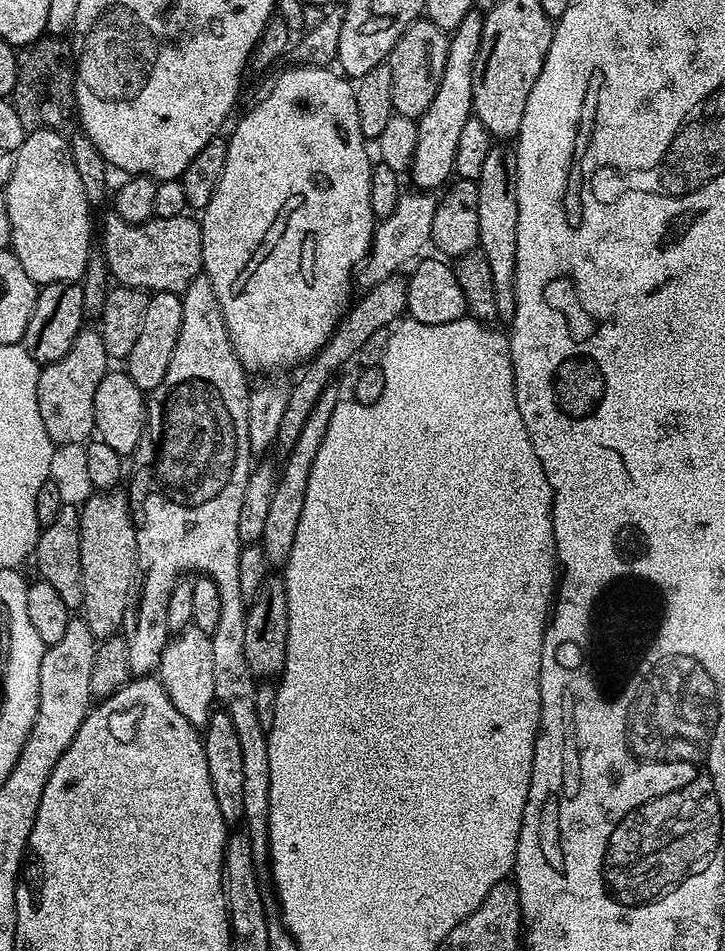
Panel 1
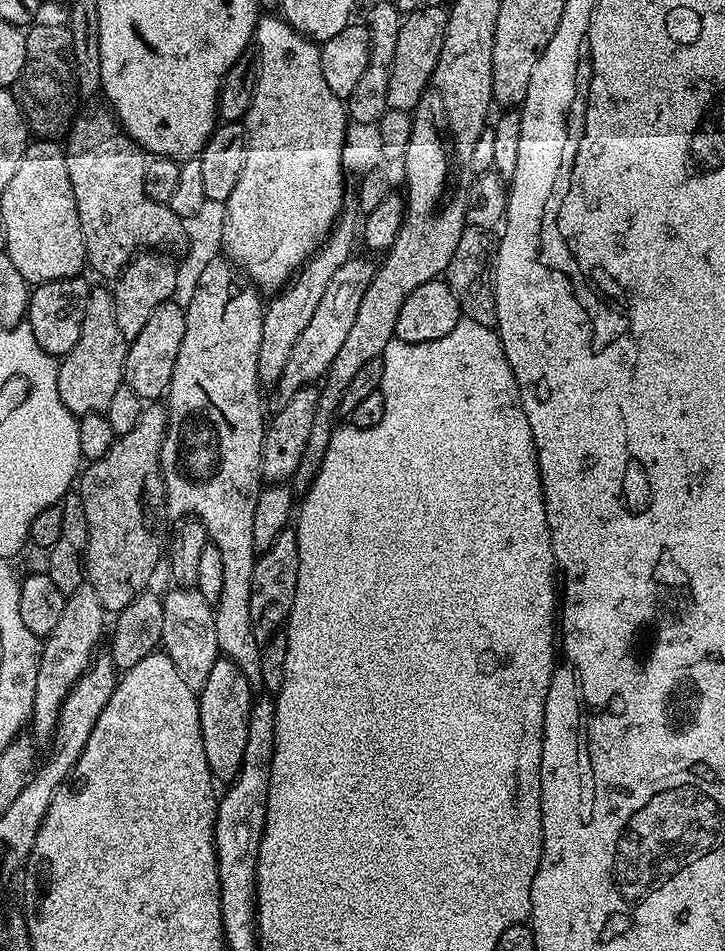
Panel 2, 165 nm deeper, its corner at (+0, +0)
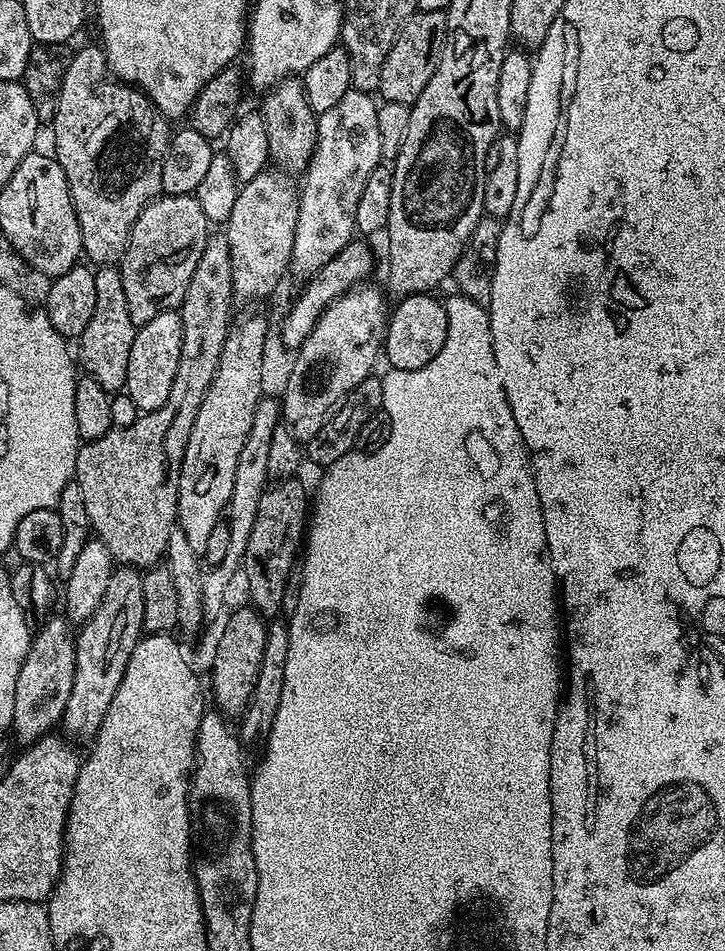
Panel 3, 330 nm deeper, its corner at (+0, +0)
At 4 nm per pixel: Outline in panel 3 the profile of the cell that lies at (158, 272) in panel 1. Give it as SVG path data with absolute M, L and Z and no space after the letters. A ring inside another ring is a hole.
M103 47L76 48L72 61L64 75L56 113L52 115L50 127L56 139L54 155L66 174L74 214L82 234L82 252L96 266L112 266L123 256L130 230L150 201L161 195L162 158L170 139L169 117L156 108L139 88L125 84L108 67L108 55Z

